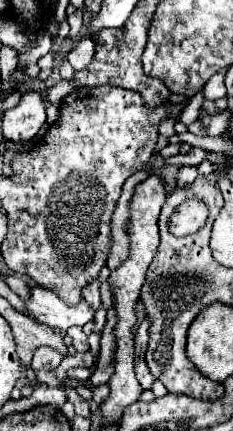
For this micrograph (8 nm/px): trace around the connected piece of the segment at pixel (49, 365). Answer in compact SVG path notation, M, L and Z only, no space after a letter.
M38 349L38 353L34 353L34 359L32 359L32 369L34 371L54 371L58 365L60 365L60 357L58 353L54 353L54 349Z

